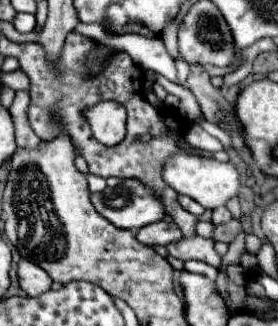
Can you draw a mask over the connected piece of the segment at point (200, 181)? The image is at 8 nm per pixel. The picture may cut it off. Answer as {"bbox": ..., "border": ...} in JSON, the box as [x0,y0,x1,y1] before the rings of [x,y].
{"bbox":[164,155,240,209],"border":[[[176,155],[164,165],[164,181],[180,195],[188,195],[206,209],[224,207],[232,197],[240,195],[240,173],[232,163],[220,163],[216,159],[200,159],[192,155]]]}

